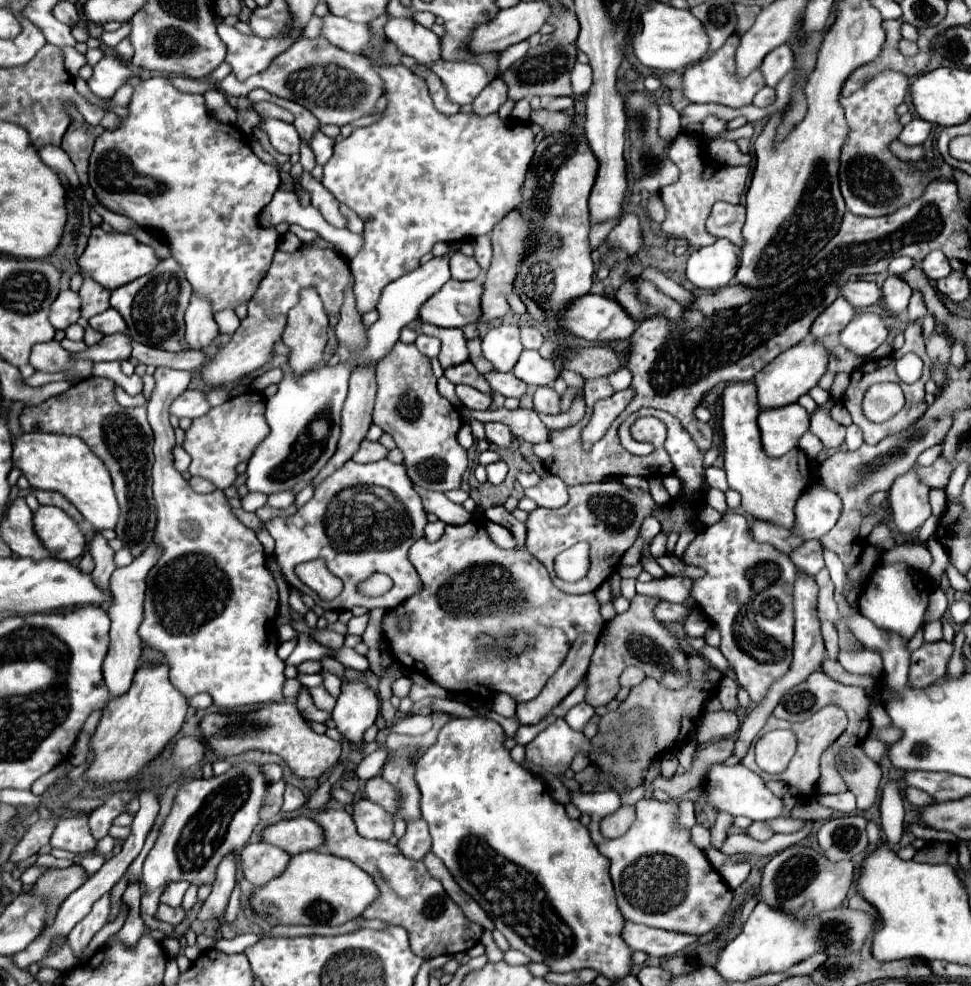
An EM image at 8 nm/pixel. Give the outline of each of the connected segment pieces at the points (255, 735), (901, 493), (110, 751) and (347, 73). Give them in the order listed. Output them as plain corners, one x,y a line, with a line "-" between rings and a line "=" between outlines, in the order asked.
288,679
284,685
284,693
286,693
284,703
266,705
264,709
256,713
242,713
242,715
210,713
206,715
200,723
204,741
208,743
210,749
216,751
218,757
232,757
232,755
240,755
250,749
276,753
288,763
288,767
298,777
318,779
326,769
330,769
338,761
342,747
340,747
340,741
334,741
328,735
318,735
308,727
308,723
302,719
302,715
298,713
294,705
298,689
300,689
300,681
=
910,469
908,473
900,475
894,485
888,491
888,501
890,501
890,509
892,509
892,517
894,517
894,525
898,529
900,535
908,537
914,531
920,529
920,525
930,517
930,503
928,503
928,487
924,487
918,479
914,469
=
144,663
138,667
130,689
108,701
96,733
90,739
94,749
94,759
86,771
90,781
116,783
132,779
180,731
188,709
188,699
170,683
168,673
170,667
166,663
=
300,37
264,71
248,77
246,81
238,81
236,75
230,73
228,77
224,77
224,81
220,81
220,89
226,95
248,95
252,89
266,89
276,97
300,103
310,113
314,113
320,123
332,123
342,127
374,113
376,101
384,93
384,81
370,59
346,53
328,43
328,39
324,37

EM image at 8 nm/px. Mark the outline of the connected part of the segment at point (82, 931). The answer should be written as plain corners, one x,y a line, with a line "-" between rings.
104,893
94,905
92,911
72,929
72,935
68,935
68,943
78,959
82,963
80,951
90,943
90,939
108,923
110,917
110,893

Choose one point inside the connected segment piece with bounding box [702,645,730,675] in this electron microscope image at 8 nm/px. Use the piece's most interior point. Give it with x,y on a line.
713,656

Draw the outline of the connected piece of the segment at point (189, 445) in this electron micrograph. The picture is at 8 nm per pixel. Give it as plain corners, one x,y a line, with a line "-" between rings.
258,391
244,393
228,399
226,403
208,411
208,415
192,421
190,429
184,431
184,449
190,453
190,475
204,477
214,483
217,489
225,490
236,481
236,465
248,461
260,441
268,435
268,425
264,419
264,395

